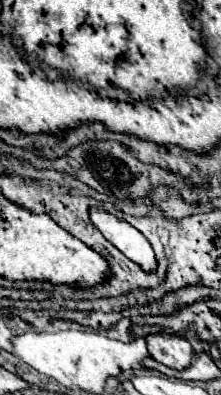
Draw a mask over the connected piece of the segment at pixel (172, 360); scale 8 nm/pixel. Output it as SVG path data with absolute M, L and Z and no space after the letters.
M170 333L146 335L148 353L170 369L186 369L194 359L194 349L186 337Z

